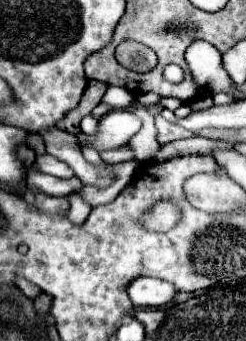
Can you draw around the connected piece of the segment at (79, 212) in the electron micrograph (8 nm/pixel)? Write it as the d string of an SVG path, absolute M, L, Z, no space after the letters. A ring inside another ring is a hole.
M81 188L69 194L69 202L71 202L71 208L69 208L69 212L67 212L67 218L69 218L73 224L85 222L87 216L89 216L89 204L83 200Z

